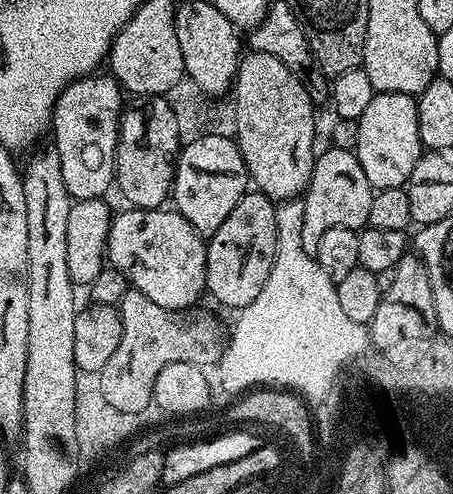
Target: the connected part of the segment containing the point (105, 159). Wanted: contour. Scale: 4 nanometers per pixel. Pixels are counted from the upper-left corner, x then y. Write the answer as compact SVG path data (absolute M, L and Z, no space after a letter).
M96 72L71 82L56 102L50 134L51 137L56 137L54 145L58 152L58 160L62 160L62 180L66 180L66 188L74 200L104 198L107 190L113 189L116 177L116 141L120 131L120 116L126 105L126 98L123 97L125 98L122 87L115 78L104 72Z

